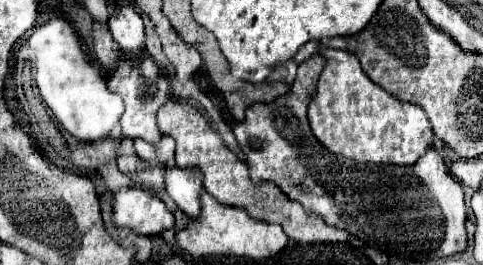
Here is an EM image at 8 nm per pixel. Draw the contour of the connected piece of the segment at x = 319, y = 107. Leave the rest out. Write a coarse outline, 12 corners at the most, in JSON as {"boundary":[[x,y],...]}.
{"boundary":[[307,42],[327,60],[309,104],[327,150],[409,166],[435,142],[419,106],[371,82],[353,54]]}

